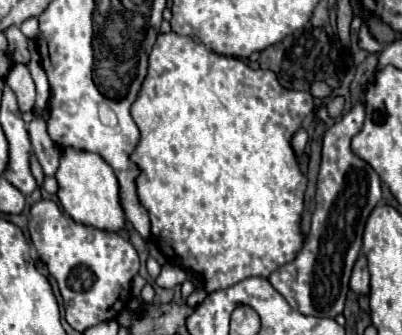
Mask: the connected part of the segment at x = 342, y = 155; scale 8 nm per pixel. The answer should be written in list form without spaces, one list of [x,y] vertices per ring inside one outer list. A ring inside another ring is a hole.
[[[364,106],[352,108],[340,122],[330,126],[322,142],[322,164],[318,172],[316,208],[310,220],[310,234],[296,258],[268,276],[272,286],[286,302],[310,316],[336,318],[344,310],[348,280],[362,248],[362,232],[368,214],[378,204],[382,190],[380,178],[370,164],[360,162],[350,148],[350,140],[364,124]]]

